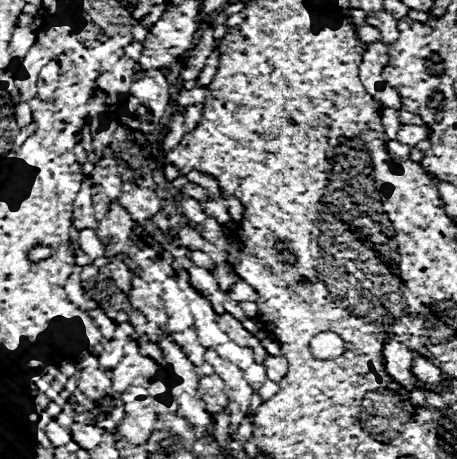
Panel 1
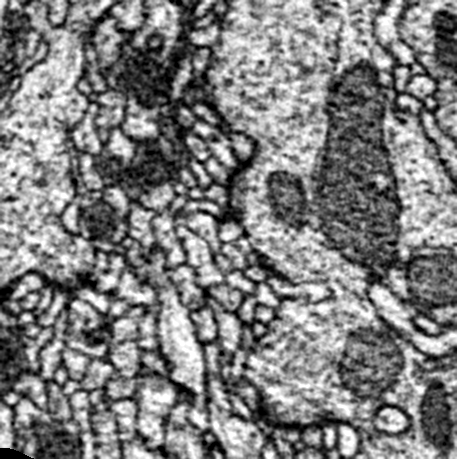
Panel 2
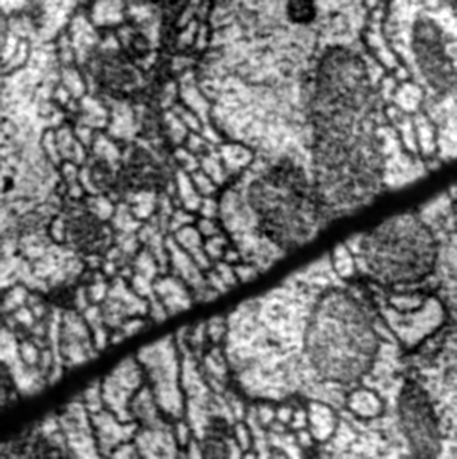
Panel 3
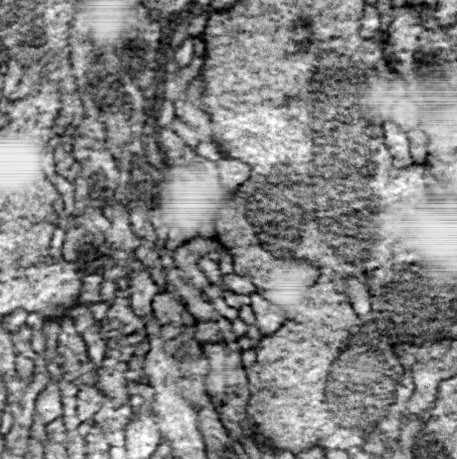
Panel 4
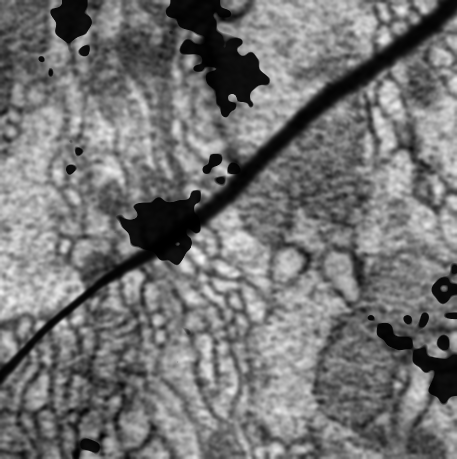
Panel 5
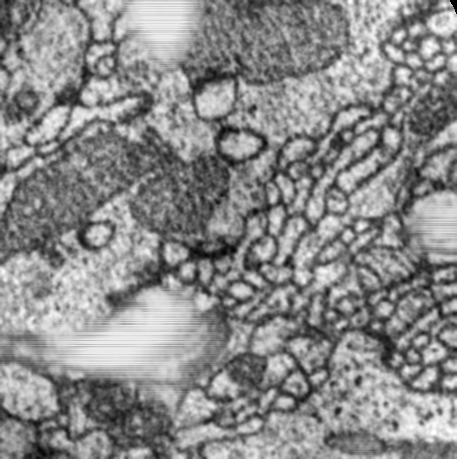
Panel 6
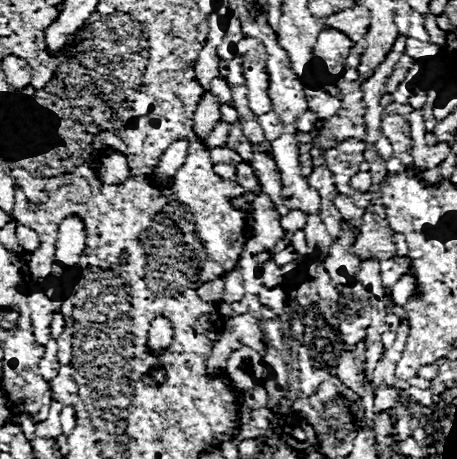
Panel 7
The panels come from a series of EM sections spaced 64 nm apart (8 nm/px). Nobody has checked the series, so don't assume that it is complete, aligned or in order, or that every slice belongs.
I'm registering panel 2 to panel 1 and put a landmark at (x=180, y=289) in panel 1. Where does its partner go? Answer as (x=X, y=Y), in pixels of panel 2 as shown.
(x=178, y=226)

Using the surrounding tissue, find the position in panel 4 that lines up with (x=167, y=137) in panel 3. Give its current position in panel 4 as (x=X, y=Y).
(x=164, y=155)

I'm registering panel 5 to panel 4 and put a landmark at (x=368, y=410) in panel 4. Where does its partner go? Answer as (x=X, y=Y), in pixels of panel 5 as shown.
(x=362, y=402)

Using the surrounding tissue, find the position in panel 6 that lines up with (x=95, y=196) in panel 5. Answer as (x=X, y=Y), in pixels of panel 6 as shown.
(x=258, y=380)

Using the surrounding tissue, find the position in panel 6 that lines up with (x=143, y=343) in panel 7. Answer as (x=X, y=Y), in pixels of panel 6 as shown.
(x=86, y=226)

